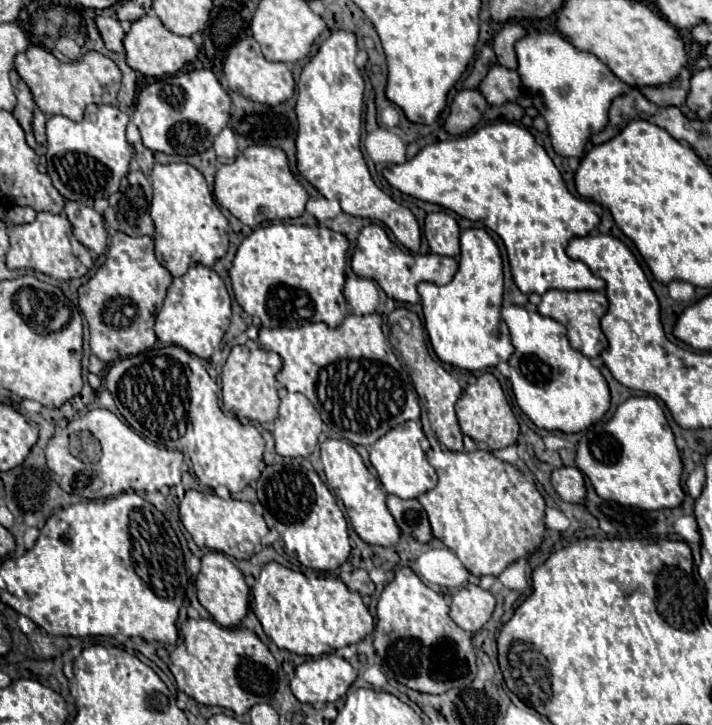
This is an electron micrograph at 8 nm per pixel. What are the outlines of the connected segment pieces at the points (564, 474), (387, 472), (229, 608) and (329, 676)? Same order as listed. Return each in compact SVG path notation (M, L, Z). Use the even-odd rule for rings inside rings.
M560 467L552 471L552 487L562 501L582 503L586 497L584 475L576 467Z
M406 421L394 429L390 429L384 437L380 437L372 447L370 447L370 463L374 465L380 483L384 489L400 499L414 499L426 491L430 491L438 477L434 467L428 463L420 441L424 437L420 421Z
M212 551L202 557L202 569L196 577L196 589L198 589L198 601L202 603L202 607L222 627L236 627L244 619L248 611L250 589L244 583L244 575L240 573L240 569L224 553Z
M330 653L298 665L290 689L302 703L334 703L346 695L354 679L354 667L344 657Z

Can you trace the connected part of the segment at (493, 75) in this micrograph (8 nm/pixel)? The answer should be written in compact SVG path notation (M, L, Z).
M494 65L478 89L490 105L504 105L508 101L516 101L516 97L522 93L522 81L518 71Z

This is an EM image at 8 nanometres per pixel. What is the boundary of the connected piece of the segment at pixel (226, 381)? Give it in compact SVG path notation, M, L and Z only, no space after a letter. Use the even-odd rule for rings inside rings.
M232 347L222 367L222 405L236 417L246 417L260 423L272 423L278 417L280 399L276 389L276 373L282 369L282 359L260 347Z

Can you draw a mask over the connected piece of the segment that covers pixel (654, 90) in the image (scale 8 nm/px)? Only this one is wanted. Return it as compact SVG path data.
M642 87L640 89L644 93L644 97L648 97L652 103L660 105L660 107L682 107L686 103L688 97L688 89L684 87Z

